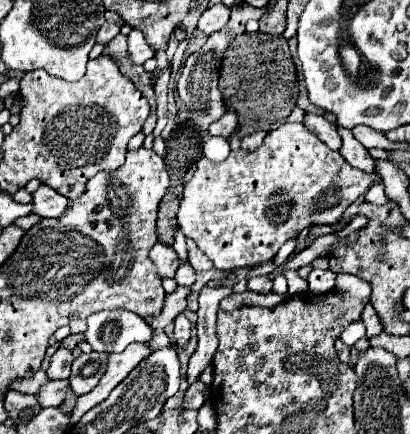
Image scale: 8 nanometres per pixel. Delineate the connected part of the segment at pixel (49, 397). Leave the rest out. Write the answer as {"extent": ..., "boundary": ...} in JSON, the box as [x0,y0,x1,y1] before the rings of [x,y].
{"extent":[35,380,69,406],"boundary":[[[49,380],[39,388],[35,394],[35,400],[39,400],[41,406],[59,406],[65,398],[65,390],[69,388],[69,380]]]}

